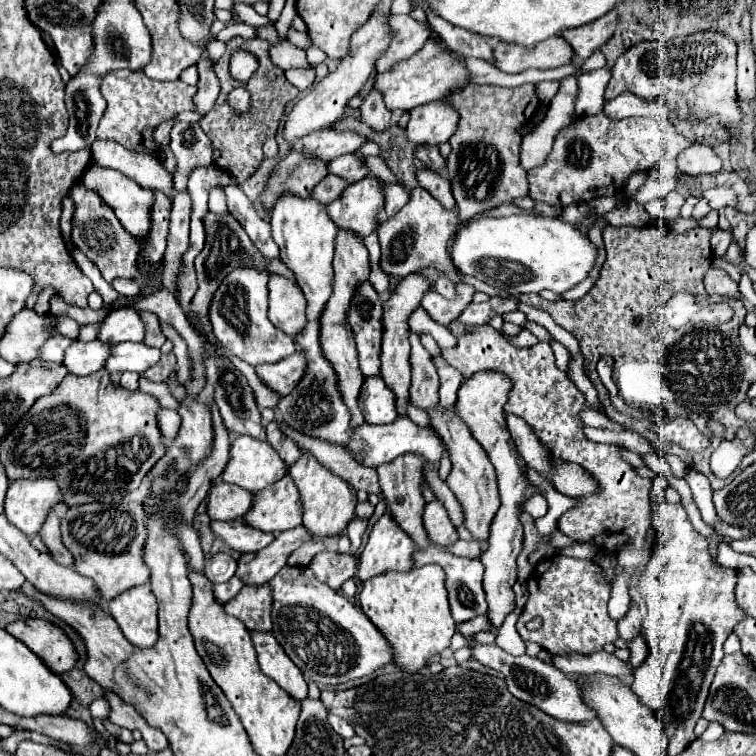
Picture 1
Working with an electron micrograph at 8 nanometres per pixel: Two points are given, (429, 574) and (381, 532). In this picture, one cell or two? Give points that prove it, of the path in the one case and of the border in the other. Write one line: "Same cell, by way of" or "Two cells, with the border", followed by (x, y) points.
Two cells, with the border (363, 584), (367, 580), (370, 580), (372, 579), (372, 577), (378, 575), (383, 575), (392, 571), (406, 572), (410, 571), (410, 569), (412, 568)

